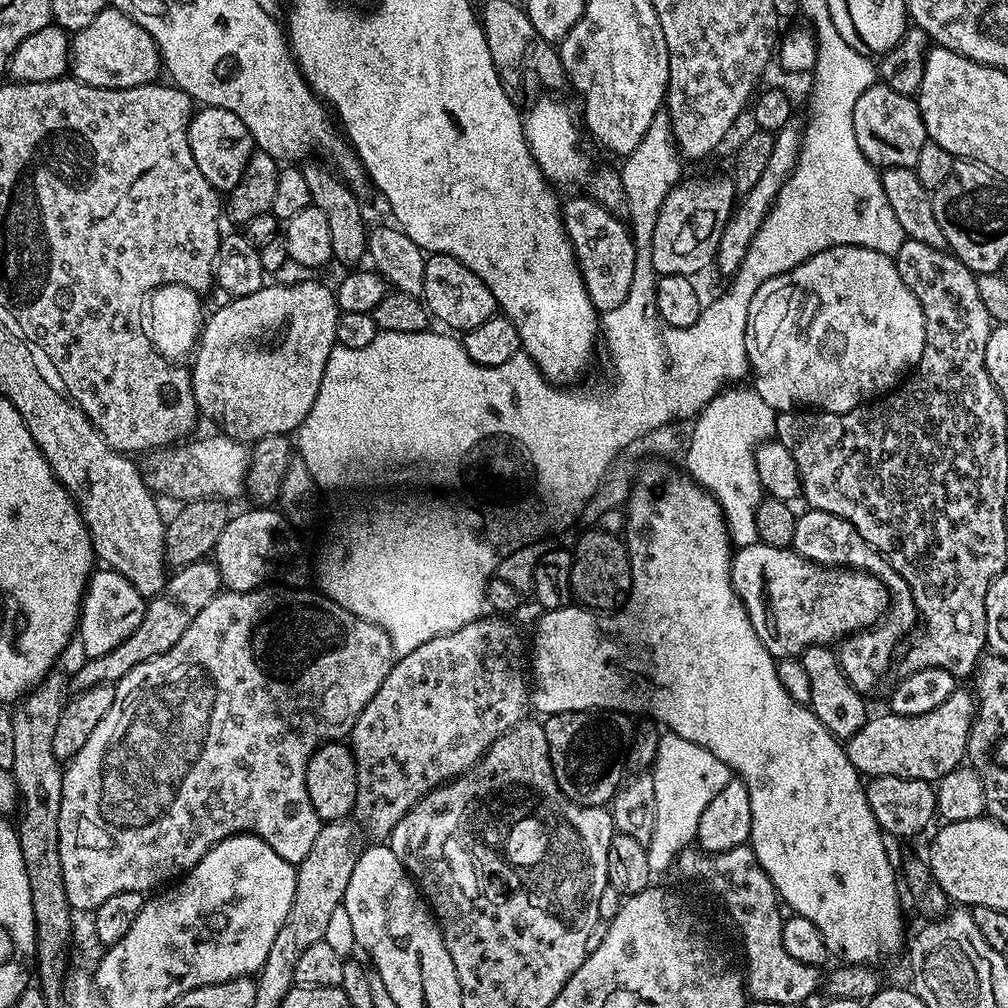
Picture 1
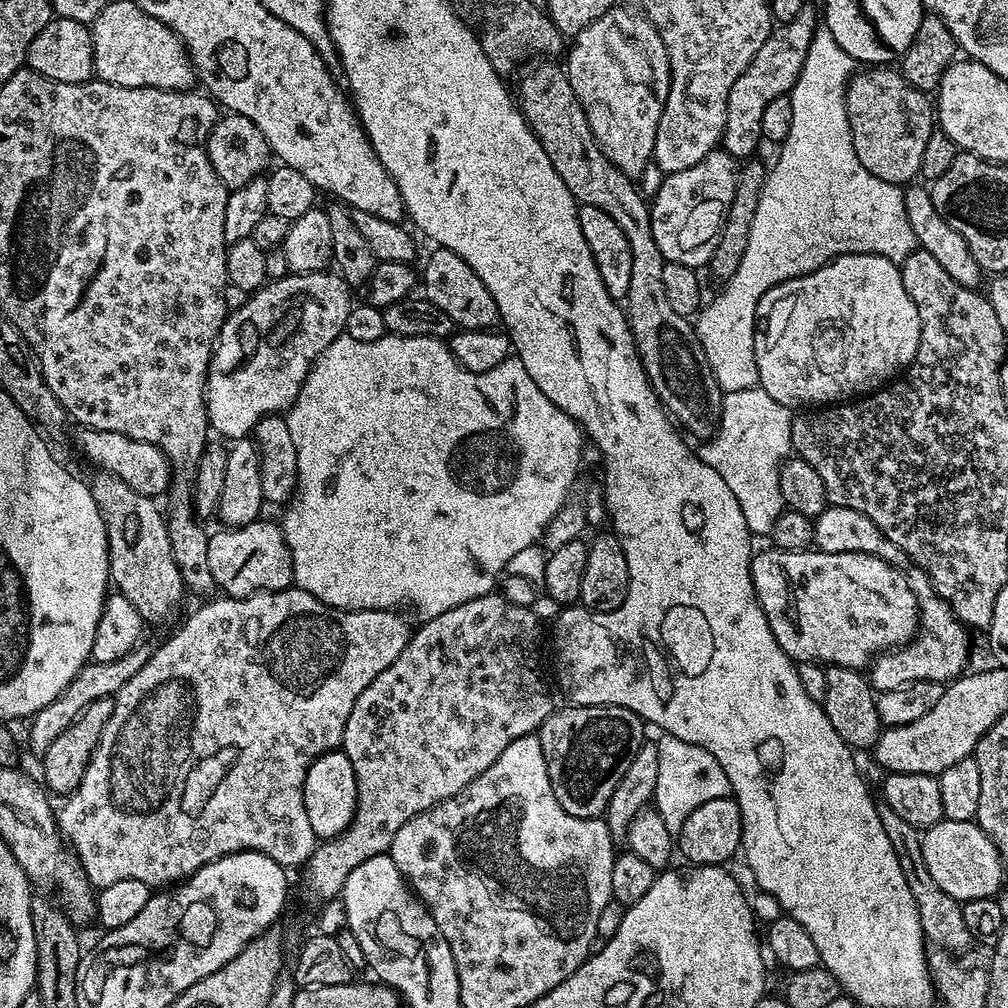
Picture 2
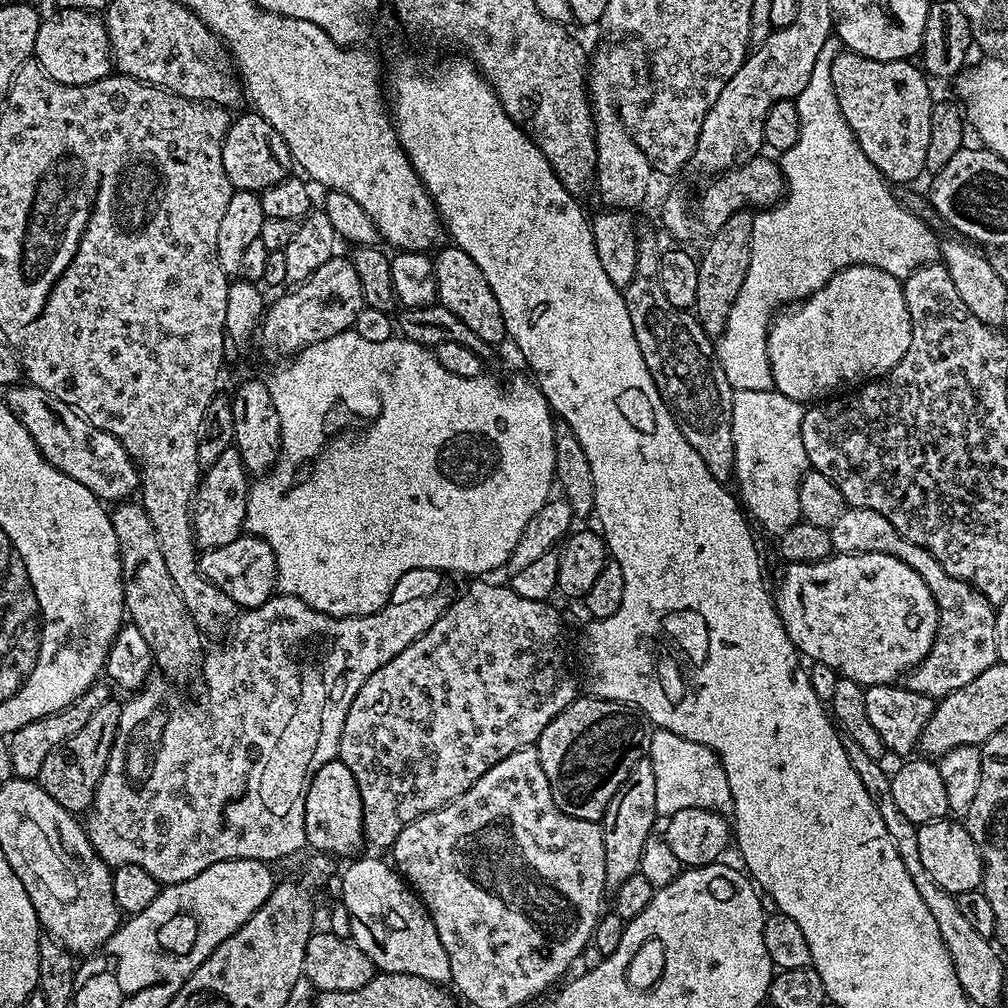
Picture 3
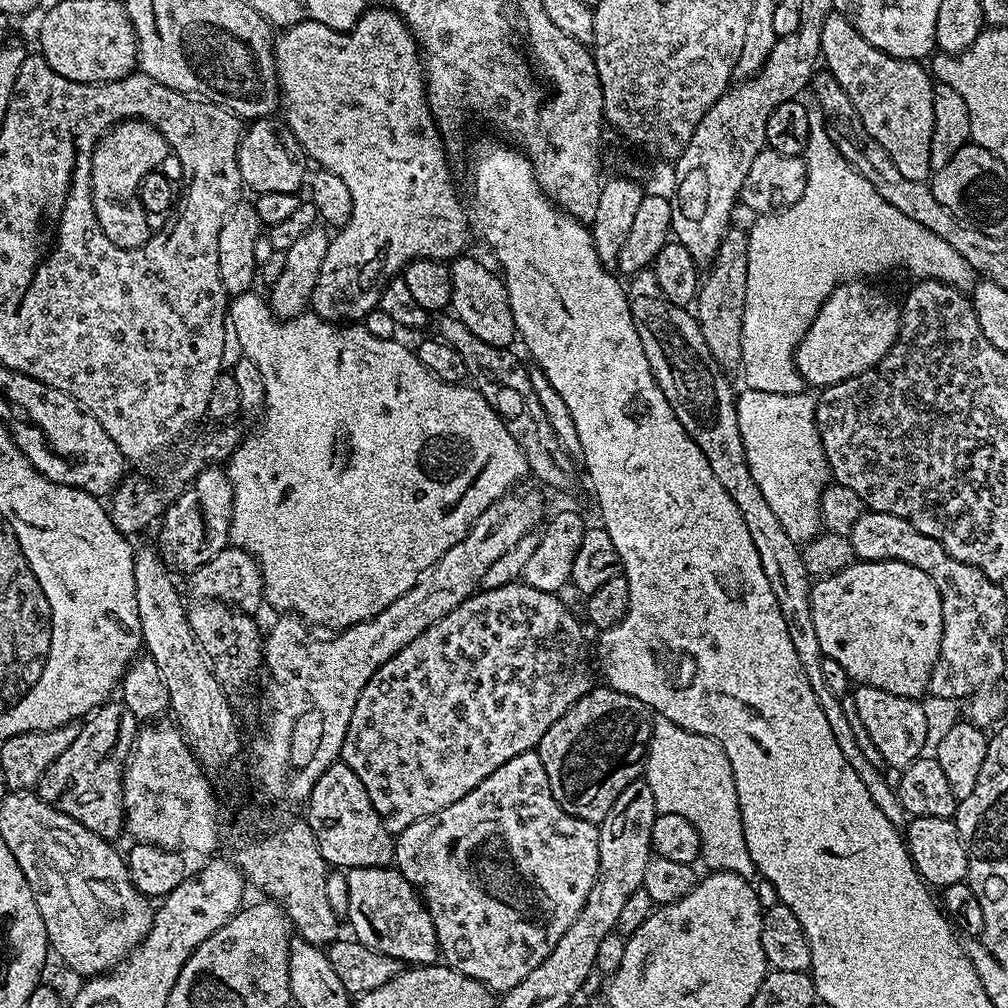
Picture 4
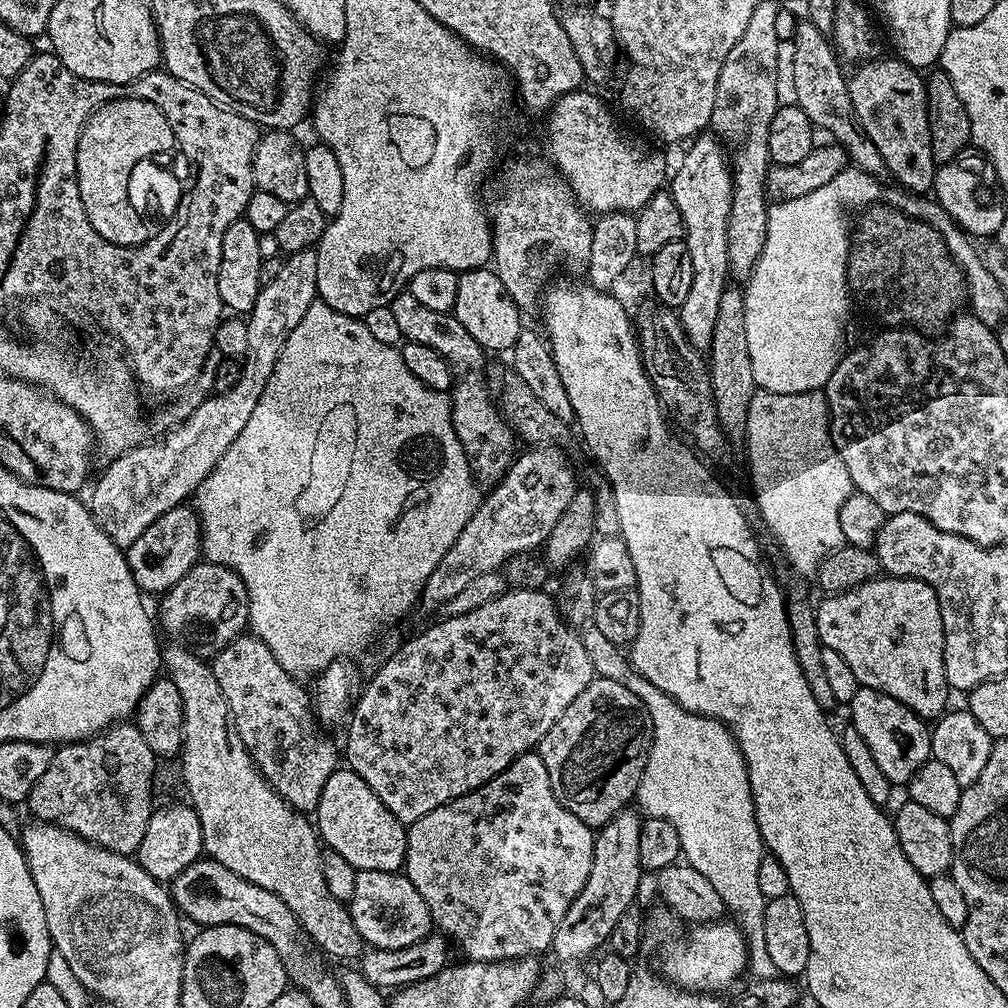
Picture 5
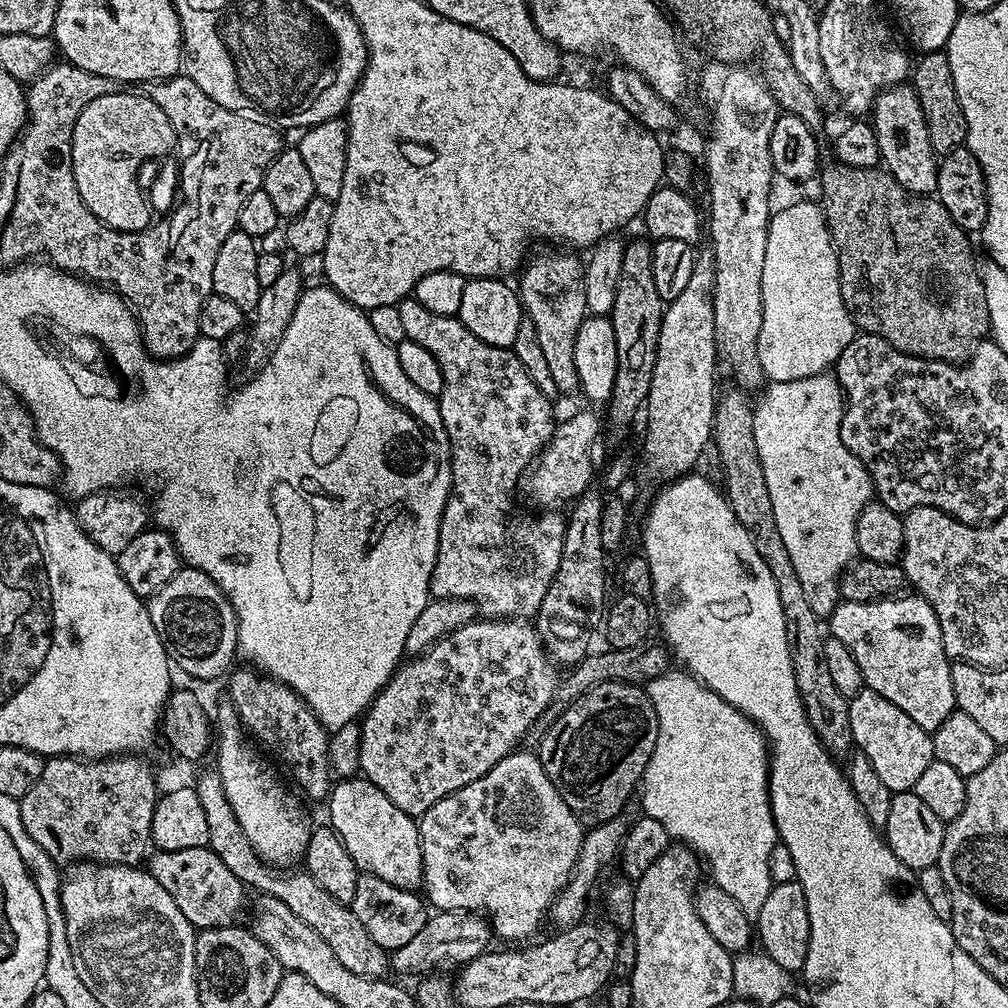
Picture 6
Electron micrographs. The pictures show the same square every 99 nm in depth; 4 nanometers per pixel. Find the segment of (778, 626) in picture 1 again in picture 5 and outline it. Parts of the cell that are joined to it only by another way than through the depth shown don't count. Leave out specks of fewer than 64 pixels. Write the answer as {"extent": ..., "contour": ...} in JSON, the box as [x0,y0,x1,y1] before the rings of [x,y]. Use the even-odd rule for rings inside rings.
{"extent":[815,574,949,718],"contour":[[[881,574],[875,580],[868,580],[845,592],[825,595],[823,599],[821,604],[815,605],[818,638],[824,647],[842,654],[850,670],[854,670],[854,678],[858,678],[861,688],[878,690],[925,718],[939,717],[949,707],[940,599],[930,585],[909,576]]]}

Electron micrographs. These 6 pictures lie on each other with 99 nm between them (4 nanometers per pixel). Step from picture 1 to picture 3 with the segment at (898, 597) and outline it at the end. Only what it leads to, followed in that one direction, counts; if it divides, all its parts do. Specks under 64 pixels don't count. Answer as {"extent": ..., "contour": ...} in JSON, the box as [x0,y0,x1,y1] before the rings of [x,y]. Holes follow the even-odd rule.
{"extent":[830,507,998,698],"contour":[[[845,507],[844,512],[838,518],[838,522],[834,522],[834,526],[830,531],[833,553],[877,552],[878,554],[890,554],[894,558],[906,562],[906,566],[910,566],[910,570],[917,572],[922,578],[922,582],[926,582],[926,586],[930,586],[930,594],[934,594],[936,609],[940,612],[940,625],[936,631],[934,646],[930,650],[930,654],[926,654],[926,658],[921,664],[908,673],[906,677],[907,688],[933,698],[943,698],[954,690],[962,690],[962,686],[974,682],[974,678],[978,678],[978,674],[990,670],[990,666],[998,663],[995,607],[989,604],[988,599],[977,588],[967,584],[965,580],[959,580],[950,574],[946,574],[946,570],[942,570],[938,558],[931,556],[922,546],[902,538],[902,534],[898,534],[898,530],[894,530],[894,526],[890,526],[890,522],[886,518],[882,518],[882,514],[878,514],[878,510]]]}

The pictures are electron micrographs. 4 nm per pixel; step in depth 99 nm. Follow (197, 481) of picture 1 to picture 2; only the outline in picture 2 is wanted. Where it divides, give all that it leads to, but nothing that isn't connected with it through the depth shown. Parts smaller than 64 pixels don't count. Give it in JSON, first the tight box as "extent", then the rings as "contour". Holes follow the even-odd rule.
{"extent":[76,427,173,498],"contour":[[[81,427],[76,436],[76,444],[80,452],[93,464],[93,469],[122,478],[130,490],[138,490],[138,494],[160,498],[169,491],[173,483],[173,465],[168,463],[166,454],[158,450],[158,446],[150,446],[150,442],[138,442],[134,438],[126,438],[126,434],[114,434],[106,430],[94,430]]]}

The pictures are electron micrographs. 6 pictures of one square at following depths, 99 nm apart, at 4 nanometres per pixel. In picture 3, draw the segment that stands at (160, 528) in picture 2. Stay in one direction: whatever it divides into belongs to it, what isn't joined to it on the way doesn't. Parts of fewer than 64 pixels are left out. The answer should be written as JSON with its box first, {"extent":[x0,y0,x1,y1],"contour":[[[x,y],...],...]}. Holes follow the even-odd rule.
{"extent":[110,502,202,682],"contour":[[[120,502],[111,509],[110,515],[124,571],[124,607],[127,619],[142,633],[142,638],[146,638],[146,646],[150,646],[155,667],[159,671],[161,668],[164,671],[161,673],[167,679],[181,682],[195,668],[197,671],[201,667],[202,634],[196,629],[194,618],[190,618],[190,610],[186,610],[186,602],[182,602],[174,581],[166,570],[162,546],[158,542],[158,534],[154,534],[154,522],[150,522],[144,505],[139,502]]]}

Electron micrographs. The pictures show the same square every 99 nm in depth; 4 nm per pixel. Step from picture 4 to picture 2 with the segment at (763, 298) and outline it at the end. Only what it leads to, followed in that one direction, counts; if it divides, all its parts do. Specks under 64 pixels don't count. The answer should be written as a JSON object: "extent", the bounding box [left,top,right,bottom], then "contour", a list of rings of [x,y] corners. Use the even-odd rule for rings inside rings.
{"extent":[694,26,917,393],"contour":[[[823,26],[817,27],[814,38],[810,42],[810,50],[806,50],[806,62],[802,66],[802,74],[798,74],[798,82],[792,87],[790,93],[792,97],[790,134],[786,134],[784,143],[779,145],[778,152],[780,152],[780,157],[777,158],[776,165],[773,168],[771,165],[767,169],[764,184],[760,187],[760,201],[758,202],[758,210],[754,210],[754,222],[750,222],[750,238],[746,242],[746,254],[742,254],[742,262],[738,262],[738,270],[734,270],[734,274],[729,280],[723,281],[721,288],[724,289],[709,304],[707,301],[703,305],[702,311],[694,320],[696,337],[700,340],[702,350],[706,354],[706,362],[718,382],[721,393],[754,388],[760,383],[754,348],[756,307],[762,298],[762,294],[768,288],[773,288],[787,280],[793,280],[799,276],[810,274],[814,270],[818,270],[823,264],[837,260],[840,256],[874,254],[875,256],[885,256],[887,260],[903,262],[911,252],[917,251],[916,235],[914,234],[914,230],[910,230],[910,218],[906,218],[903,191],[897,185],[890,182],[882,182],[882,178],[874,178],[874,174],[870,174],[870,170],[866,170],[866,166],[862,166],[862,162],[858,162],[858,154],[854,154],[854,142],[852,141],[850,122],[846,114],[846,94],[848,93],[848,82],[852,79],[857,68],[858,61],[850,58],[850,54],[846,54],[846,50],[842,50],[842,46],[838,46],[838,42],[834,42],[834,34],[830,34],[828,28]]]}

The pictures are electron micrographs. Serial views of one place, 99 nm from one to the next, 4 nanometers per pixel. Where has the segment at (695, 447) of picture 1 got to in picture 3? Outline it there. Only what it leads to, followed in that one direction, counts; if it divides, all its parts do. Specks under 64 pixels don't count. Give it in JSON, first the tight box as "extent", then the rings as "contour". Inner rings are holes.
{"extent":[732,390,810,534],"contour":[[[739,390],[732,398],[732,429],[736,455],[734,484],[740,487],[738,500],[755,523],[757,520],[766,531],[773,534],[785,532],[790,526],[801,523],[798,490],[801,478],[810,468],[806,446],[802,446],[802,418],[805,411],[805,405],[801,401],[786,398],[786,394],[775,390]]]}

